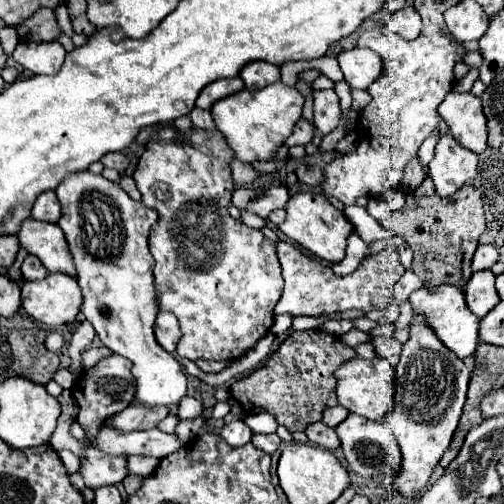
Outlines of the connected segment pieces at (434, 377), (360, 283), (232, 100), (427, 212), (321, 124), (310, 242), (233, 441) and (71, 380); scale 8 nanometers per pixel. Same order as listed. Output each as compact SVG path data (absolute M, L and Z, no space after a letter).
M414 317L410 327L410 339L404 343L400 363L394 369L394 405L386 413L386 417L398 417L394 437L402 451L402 463L396 477L396 489L406 501L412 501L428 483L434 467L448 449L462 415L472 373L462 359L454 357L454 353L430 333L430 327L426 327L422 317Z
M276 241L274 245L278 251L278 259L282 263L282 277L284 277L284 293L274 309L276 315L322 317L346 309L360 309L364 313L372 309L384 309L392 303L392 289L406 271L400 263L398 249L394 245L376 255L366 257L360 263L360 267L346 277L336 277L328 265L310 259L308 255L304 255L302 251L284 241Z
M276 81L260 91L242 89L230 97L224 97L224 101L216 101L212 107L212 117L234 151L234 159L244 163L268 161L292 135L294 125L302 117L302 105L304 97L296 87L288 87L282 81Z
M424 179L412 193L406 195L406 205L390 215L394 235L404 237L414 253L412 271L424 281L426 289L434 285L464 287L472 277L472 257L478 239L486 229L482 195L472 185L464 185L452 197L438 197L430 179Z
M334 89L314 91L314 121L316 129L322 135L328 135L334 127L340 125L340 97Z
M300 191L290 197L286 205L286 221L278 227L286 237L308 249L312 255L328 261L328 263L340 263L346 255L346 241L350 233L354 231L348 217L332 207L322 193L314 191Z
M236 419L236 421L232 421L232 423L228 423L228 425L222 427L220 437L222 437L228 445L232 445L232 447L240 447L240 445L250 443L252 431L250 431L250 427L248 427L242 419Z
M58 369L54 376L54 381L58 381L58 384L63 389L72 389L74 383L76 383L76 379L78 379L78 376L68 373L67 369Z

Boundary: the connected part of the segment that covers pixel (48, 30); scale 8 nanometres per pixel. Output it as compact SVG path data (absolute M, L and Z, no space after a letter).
M40 7L36 9L28 19L24 19L18 27L18 37L20 41L56 41L60 35L60 27L56 23L54 11L50 7Z

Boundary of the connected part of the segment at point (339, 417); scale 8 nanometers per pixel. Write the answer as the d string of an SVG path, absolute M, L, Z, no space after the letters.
M336 405L336 407L330 407L324 411L324 423L330 425L330 427L338 427L344 419L348 417L348 411L342 407L342 405Z

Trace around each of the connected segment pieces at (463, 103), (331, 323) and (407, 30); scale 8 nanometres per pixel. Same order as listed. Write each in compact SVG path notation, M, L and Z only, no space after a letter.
M450 91L438 107L440 117L448 125L448 133L466 149L482 153L486 145L486 117L482 113L480 97L472 93Z
M328 319L328 321L324 321L320 325L320 329L326 331L326 333L330 333L330 335L338 335L340 337L340 335L352 331L354 323L352 321L344 321L344 319Z
M404 7L396 13L386 15L384 23L388 29L392 29L404 39L416 39L420 35L420 17L414 7Z

